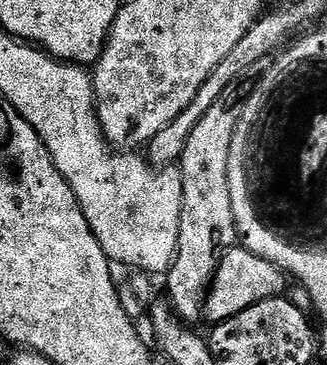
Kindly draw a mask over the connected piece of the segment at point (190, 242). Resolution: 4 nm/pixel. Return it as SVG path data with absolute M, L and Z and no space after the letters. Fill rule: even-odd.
M271 59L257 61L257 65L221 93L216 103L205 112L205 117L197 121L189 141L178 161L178 169L183 182L183 200L181 201L181 225L179 226L179 244L171 270L165 276L167 282L166 298L184 321L203 319L207 306L207 290L213 277L232 247L239 239L239 230L233 217L233 197L229 193L229 165L235 143L235 134L239 131L239 122L243 119L243 110L252 102L255 88L271 71Z

